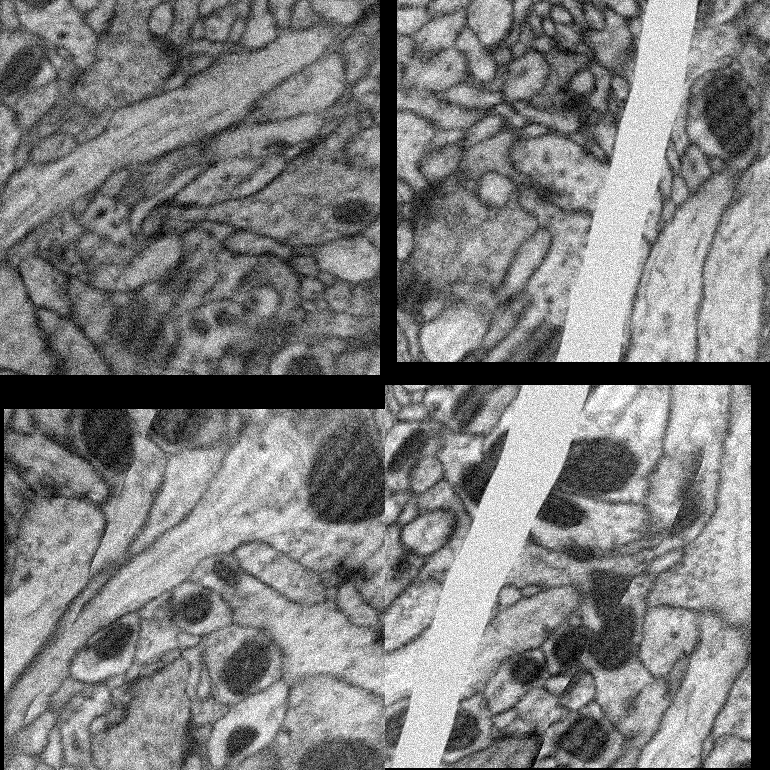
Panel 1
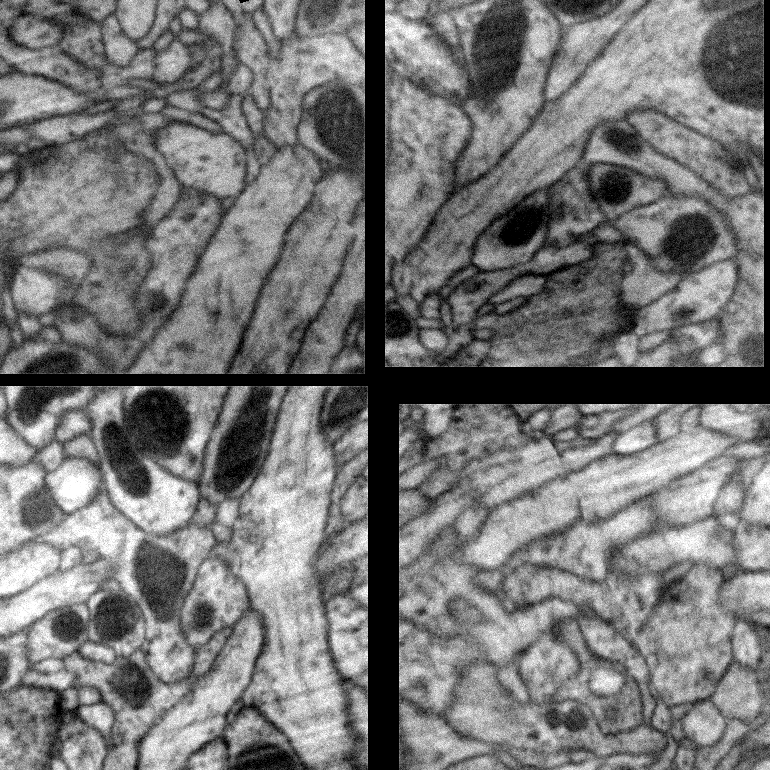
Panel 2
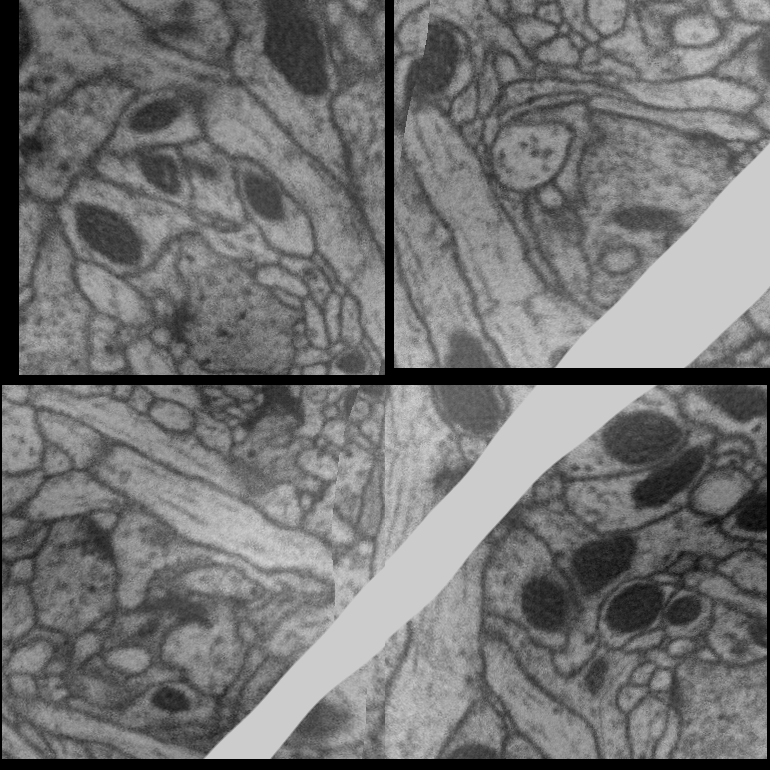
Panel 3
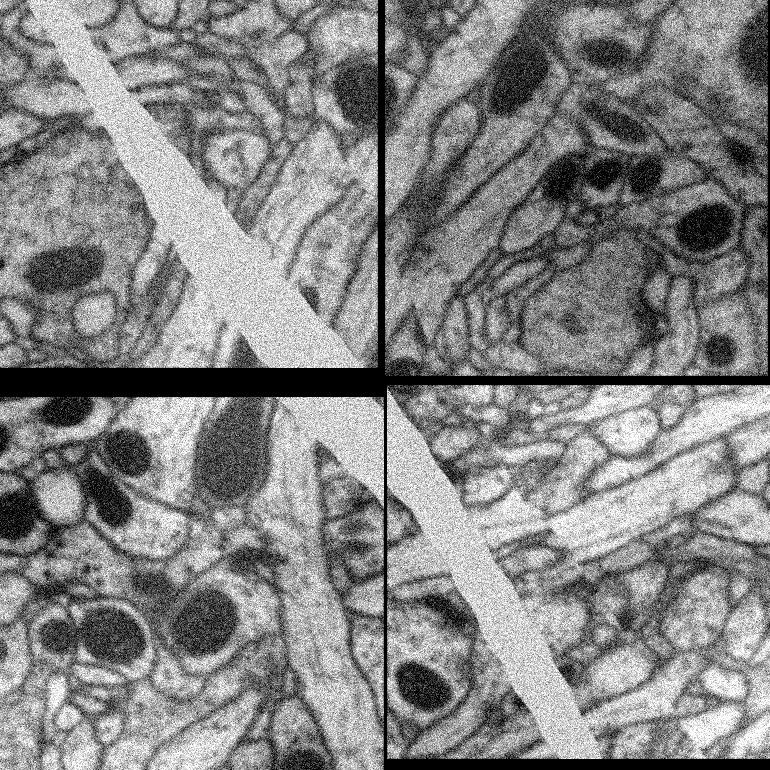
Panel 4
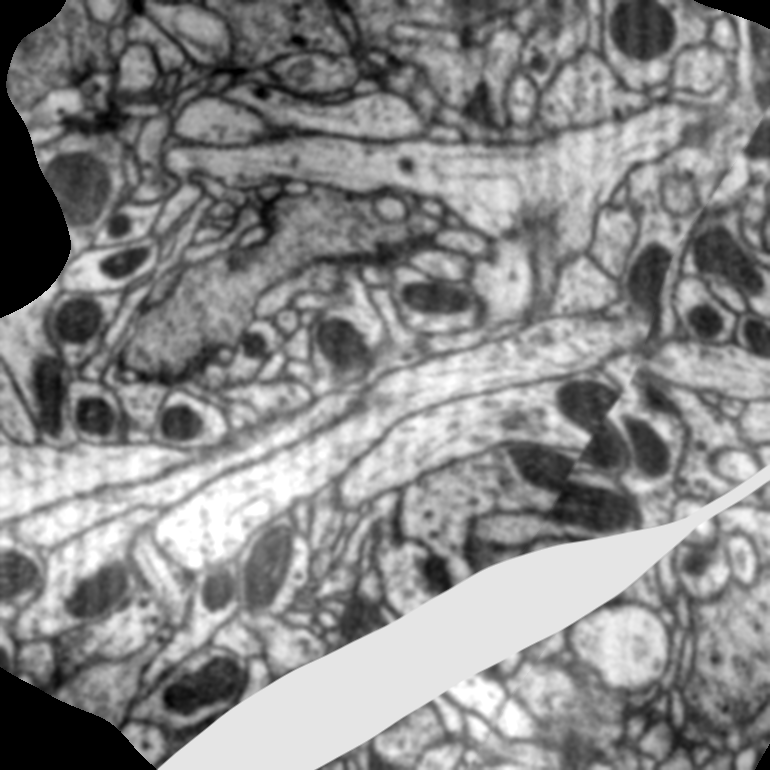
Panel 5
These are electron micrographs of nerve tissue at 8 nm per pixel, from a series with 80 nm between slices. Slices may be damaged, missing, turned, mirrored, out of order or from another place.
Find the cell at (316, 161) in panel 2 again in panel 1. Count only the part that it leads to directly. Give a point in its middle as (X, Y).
(695, 167)

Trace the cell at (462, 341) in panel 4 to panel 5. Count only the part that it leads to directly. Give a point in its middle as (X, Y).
(287, 396)

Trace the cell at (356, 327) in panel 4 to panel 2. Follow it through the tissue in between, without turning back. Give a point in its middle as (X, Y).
(727, 76)

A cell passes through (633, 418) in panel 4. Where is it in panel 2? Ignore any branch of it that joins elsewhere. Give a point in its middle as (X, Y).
(638, 437)

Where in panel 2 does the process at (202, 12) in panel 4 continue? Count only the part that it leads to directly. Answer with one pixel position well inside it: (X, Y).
(170, 4)

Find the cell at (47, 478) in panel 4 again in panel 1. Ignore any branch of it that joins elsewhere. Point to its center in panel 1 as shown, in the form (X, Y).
(427, 534)

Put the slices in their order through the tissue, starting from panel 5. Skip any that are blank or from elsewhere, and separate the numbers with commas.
5, 1, 2, 3, 4

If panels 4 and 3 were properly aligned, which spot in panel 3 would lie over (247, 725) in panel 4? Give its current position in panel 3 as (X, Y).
(522, 718)

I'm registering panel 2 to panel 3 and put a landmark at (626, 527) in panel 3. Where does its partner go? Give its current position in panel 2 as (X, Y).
(146, 532)

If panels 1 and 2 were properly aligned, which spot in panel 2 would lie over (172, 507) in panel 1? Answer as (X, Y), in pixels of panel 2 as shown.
(562, 80)

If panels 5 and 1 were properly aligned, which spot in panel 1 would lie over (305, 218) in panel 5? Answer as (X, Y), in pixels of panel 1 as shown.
(139, 64)

